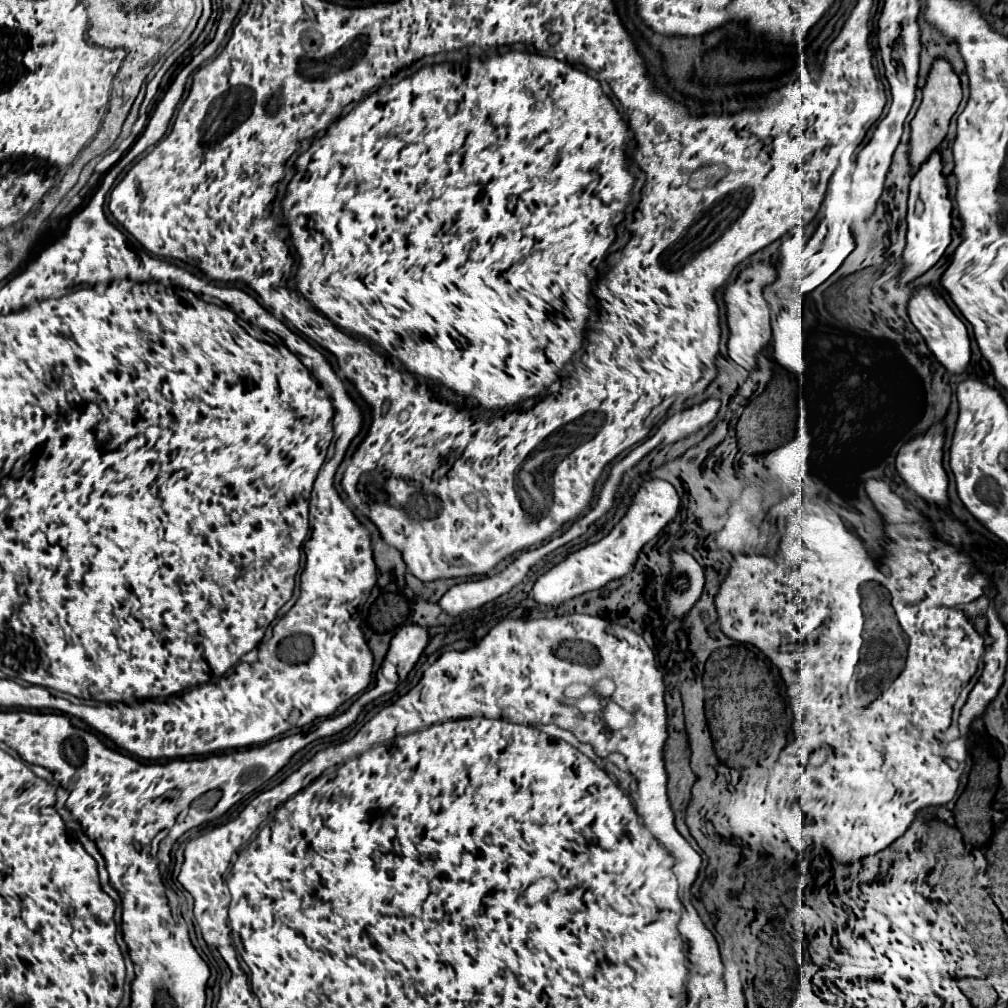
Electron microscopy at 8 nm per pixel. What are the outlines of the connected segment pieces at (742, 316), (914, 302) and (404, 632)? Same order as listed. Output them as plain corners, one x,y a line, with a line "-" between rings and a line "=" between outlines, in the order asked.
753,264
739,274
735,284
725,290
725,304
727,304
727,318
729,318
729,356
745,370
757,370
757,356
769,346
773,340
769,308
763,300
763,288
775,280
775,268
771,264
=
931,286
927,288
919,288
915,290
915,294
909,300
907,306
907,314
913,322
913,326
919,330
919,334
923,336
927,348
931,350
931,354
937,358
937,362
941,362
941,366
949,372
949,374
961,374
965,372
969,360
971,360
971,348
969,348
969,334
965,324
953,314
953,310
949,308
949,304
939,296
937,290
933,290
=
403,626
393,636
385,660
397,666
397,674
401,680
411,672
411,668
419,660
423,648
427,646
427,640
429,640
427,630
419,626

